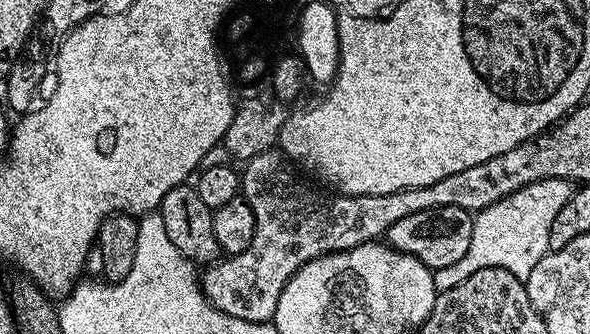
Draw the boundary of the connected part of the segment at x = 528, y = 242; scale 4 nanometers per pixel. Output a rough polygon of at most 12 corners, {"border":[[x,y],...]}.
{"border":[[545,179],[474,214],[436,294],[489,267],[525,279],[549,252],[570,181]]}

